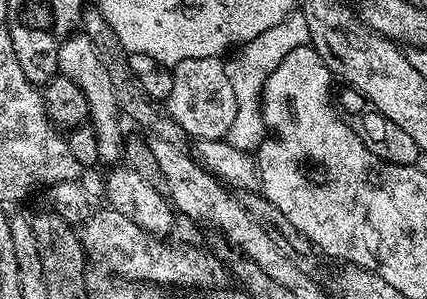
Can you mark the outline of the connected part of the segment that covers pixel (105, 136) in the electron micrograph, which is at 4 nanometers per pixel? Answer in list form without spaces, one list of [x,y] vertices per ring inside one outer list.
[[[82,35],[64,37],[57,46],[55,63],[58,72],[71,79],[85,95],[87,116],[91,128],[95,130],[95,142],[99,148],[100,162],[106,163],[106,161],[115,160],[115,162],[118,162],[123,156],[125,132],[123,133],[122,127],[119,126],[121,114],[117,107],[117,99],[113,96],[113,87],[109,83],[109,75],[106,74],[101,59],[97,59],[97,53],[93,51],[93,43],[89,43],[89,39]]]

